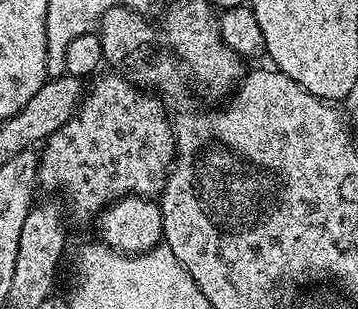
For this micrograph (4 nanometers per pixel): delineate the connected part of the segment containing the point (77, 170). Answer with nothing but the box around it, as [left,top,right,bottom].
[37,72,176,223]

